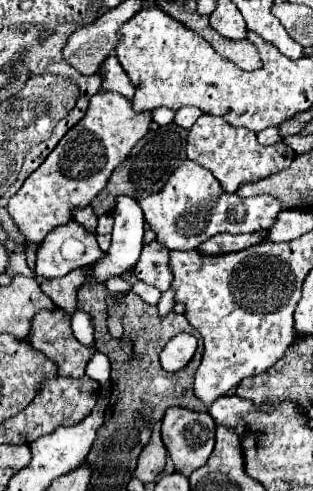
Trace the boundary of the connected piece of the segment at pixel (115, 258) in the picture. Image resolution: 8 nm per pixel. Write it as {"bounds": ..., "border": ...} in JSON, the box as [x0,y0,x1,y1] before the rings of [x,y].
{"bounds":[94,197,144,281],"border":[[[118,197],[112,215],[112,245],[108,253],[94,263],[96,281],[106,281],[110,275],[120,275],[132,269],[142,251],[144,215],[138,201],[132,197]]]}

